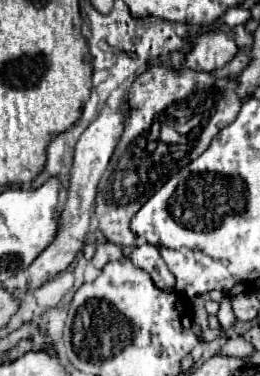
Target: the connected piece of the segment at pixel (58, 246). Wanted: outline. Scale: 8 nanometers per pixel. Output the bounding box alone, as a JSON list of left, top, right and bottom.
[24,104,124,290]

